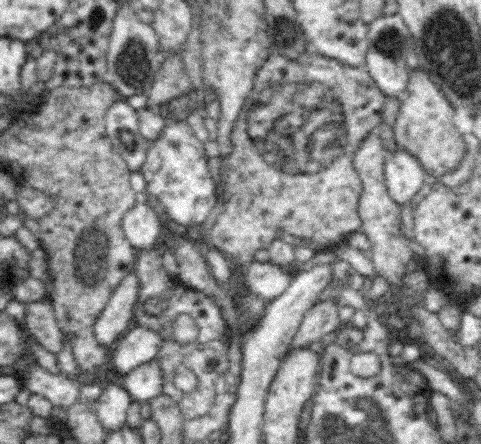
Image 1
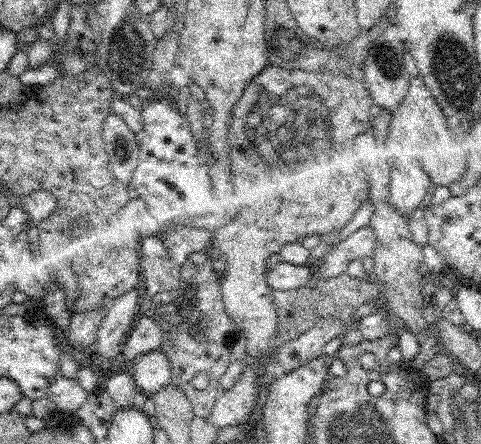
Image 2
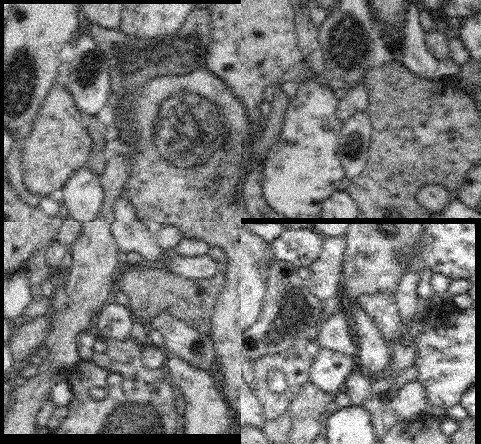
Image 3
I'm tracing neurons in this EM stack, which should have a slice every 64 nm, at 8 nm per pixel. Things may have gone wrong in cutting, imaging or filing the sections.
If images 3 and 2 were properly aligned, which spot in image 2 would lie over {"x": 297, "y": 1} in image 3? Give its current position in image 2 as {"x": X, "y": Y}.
{"x": 176, "y": 7}

